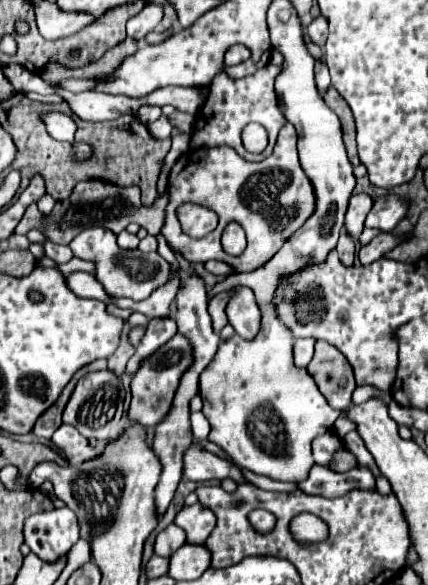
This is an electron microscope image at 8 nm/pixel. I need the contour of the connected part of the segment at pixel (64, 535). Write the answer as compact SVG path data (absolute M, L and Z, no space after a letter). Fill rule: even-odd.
M61 507L27 517L23 535L25 545L29 545L35 555L45 561L53 561L55 557L67 553L79 539L79 525L75 521L75 513Z

